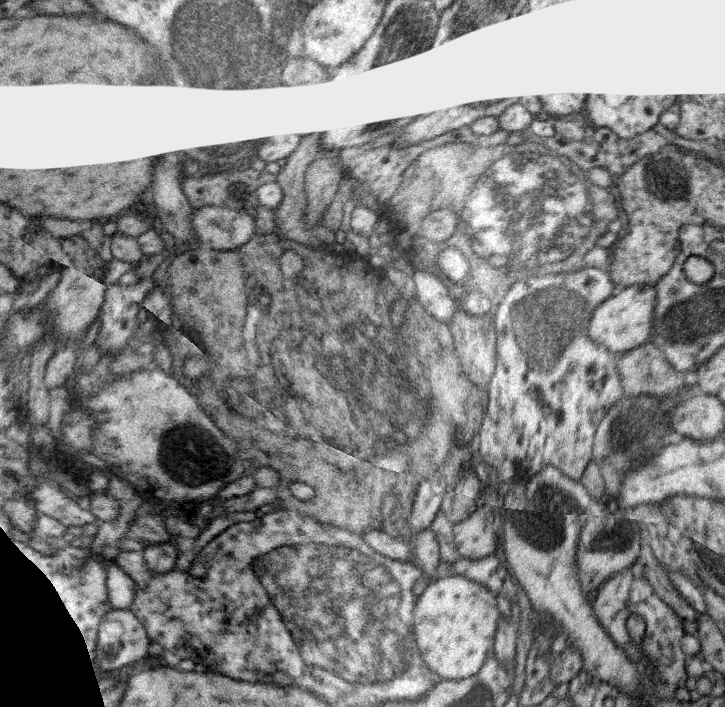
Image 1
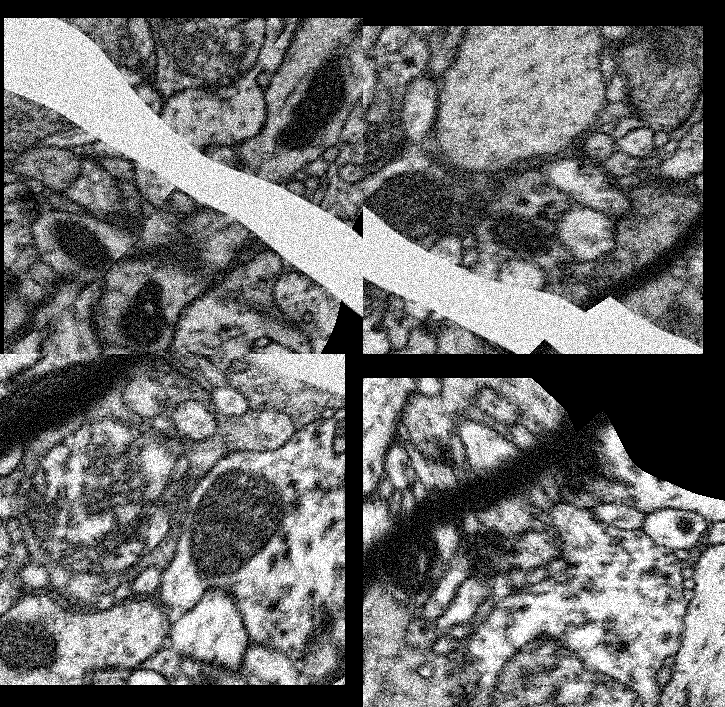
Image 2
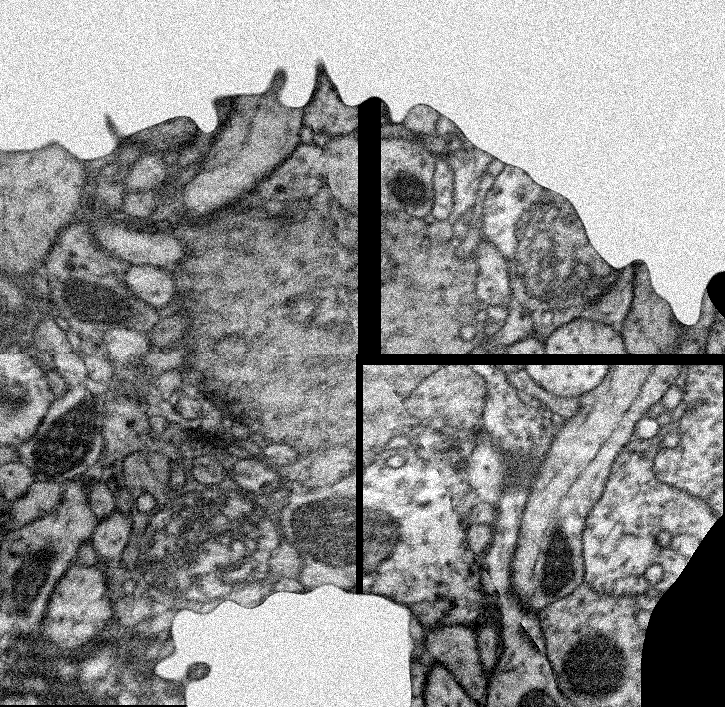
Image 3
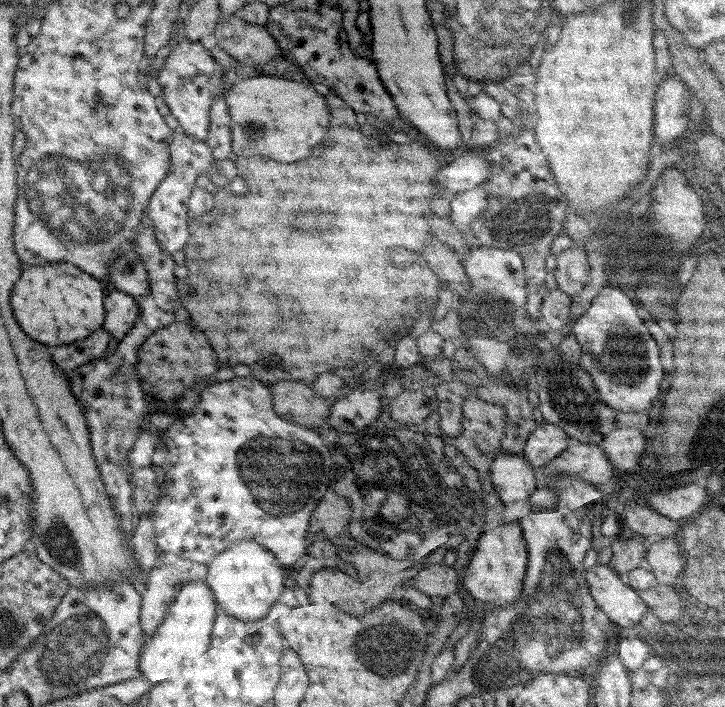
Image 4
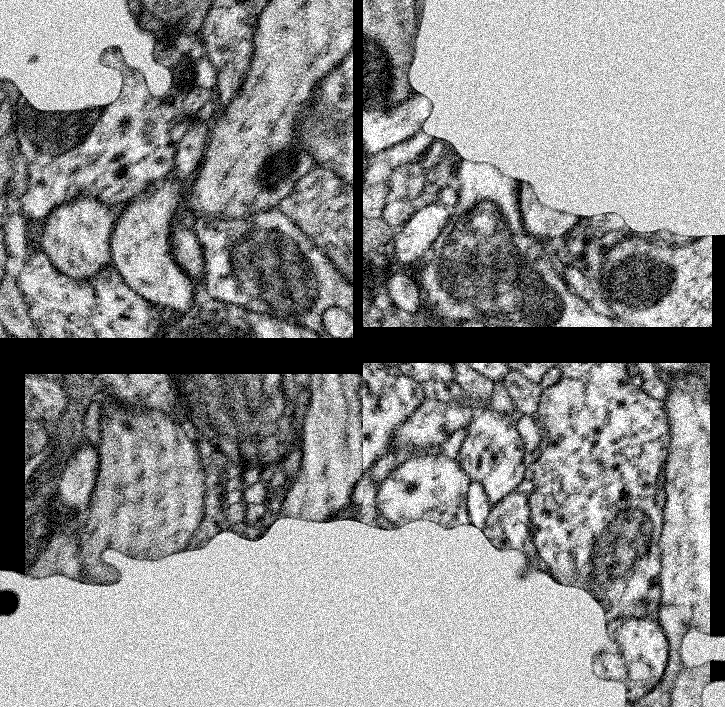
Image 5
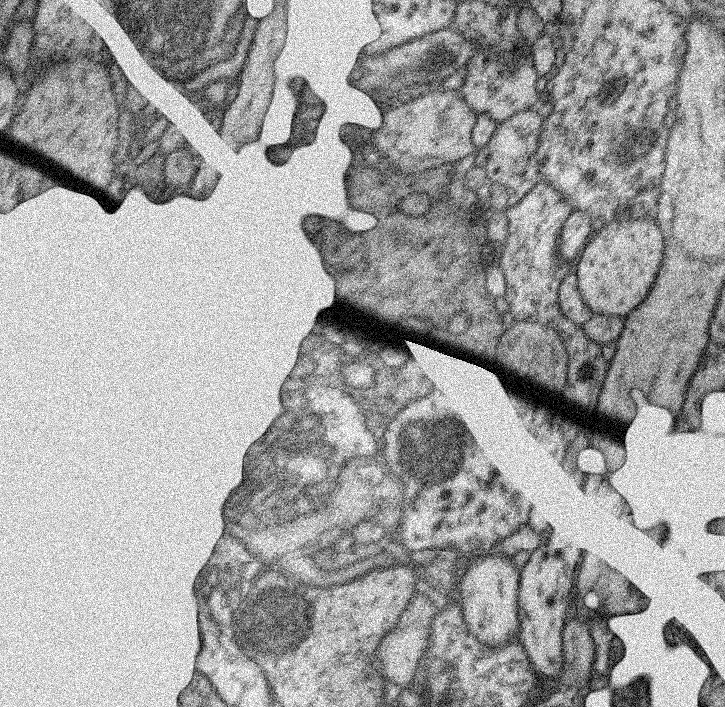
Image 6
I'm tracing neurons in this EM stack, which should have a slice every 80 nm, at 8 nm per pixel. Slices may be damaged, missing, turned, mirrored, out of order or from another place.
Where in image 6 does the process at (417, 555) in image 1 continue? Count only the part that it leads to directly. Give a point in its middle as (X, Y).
(571, 302)

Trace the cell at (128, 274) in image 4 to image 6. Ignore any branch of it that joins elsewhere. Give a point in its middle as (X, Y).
(575, 233)

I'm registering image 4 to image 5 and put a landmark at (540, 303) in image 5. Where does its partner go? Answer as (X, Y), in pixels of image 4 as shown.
(492, 664)

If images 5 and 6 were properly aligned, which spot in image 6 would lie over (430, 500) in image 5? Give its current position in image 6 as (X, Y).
(429, 130)

